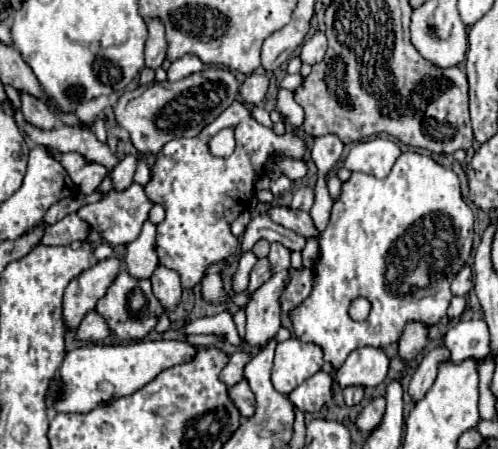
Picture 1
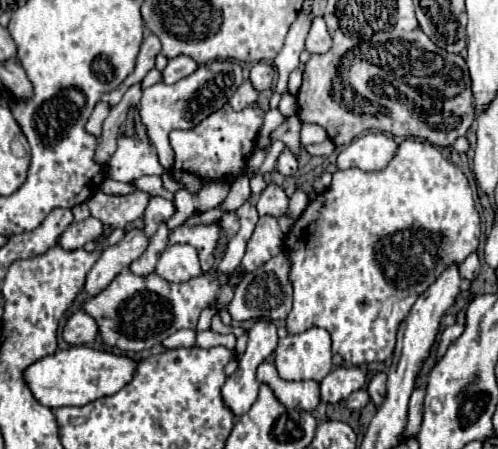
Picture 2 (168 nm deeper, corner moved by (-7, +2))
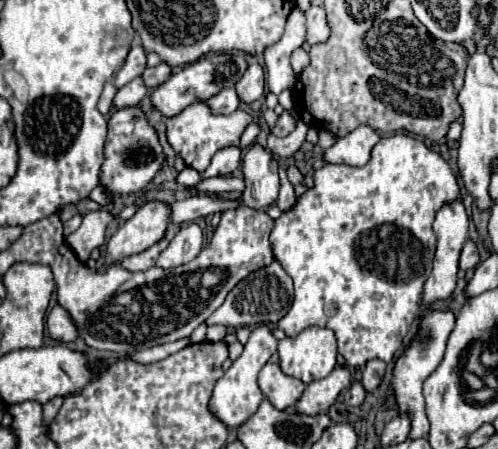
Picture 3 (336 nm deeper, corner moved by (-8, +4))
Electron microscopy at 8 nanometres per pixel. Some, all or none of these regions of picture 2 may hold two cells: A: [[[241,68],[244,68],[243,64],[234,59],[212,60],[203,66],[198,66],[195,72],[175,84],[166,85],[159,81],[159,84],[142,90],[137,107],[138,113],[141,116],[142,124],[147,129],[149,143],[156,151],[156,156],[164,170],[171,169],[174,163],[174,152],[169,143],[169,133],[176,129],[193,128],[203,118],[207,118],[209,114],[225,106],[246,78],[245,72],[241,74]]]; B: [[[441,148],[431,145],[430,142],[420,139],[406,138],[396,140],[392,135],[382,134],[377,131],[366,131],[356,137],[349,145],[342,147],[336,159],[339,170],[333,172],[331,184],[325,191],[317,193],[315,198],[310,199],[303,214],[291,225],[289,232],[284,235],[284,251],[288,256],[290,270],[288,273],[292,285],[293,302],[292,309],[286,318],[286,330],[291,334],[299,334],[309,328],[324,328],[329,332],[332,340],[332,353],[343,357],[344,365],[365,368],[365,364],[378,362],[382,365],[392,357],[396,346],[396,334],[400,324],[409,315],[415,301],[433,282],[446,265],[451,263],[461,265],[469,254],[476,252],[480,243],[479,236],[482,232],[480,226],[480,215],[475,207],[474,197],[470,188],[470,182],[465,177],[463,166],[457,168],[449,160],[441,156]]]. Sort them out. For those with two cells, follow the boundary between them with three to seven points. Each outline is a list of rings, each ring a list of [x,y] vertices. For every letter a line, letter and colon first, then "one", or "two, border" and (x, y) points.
A: one
B: two, border (399, 140), (390, 160), (382, 168), (363, 170), (353, 166), (339, 169)

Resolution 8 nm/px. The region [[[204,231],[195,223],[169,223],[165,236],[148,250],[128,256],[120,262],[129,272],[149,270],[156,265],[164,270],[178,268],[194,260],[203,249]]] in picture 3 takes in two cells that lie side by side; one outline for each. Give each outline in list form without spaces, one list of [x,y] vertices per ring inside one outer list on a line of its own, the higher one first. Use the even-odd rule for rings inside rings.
[[[169,223],[167,226],[167,230],[165,236],[156,244],[153,244],[148,250],[144,250],[144,252],[140,252],[140,254],[133,254],[132,256],[128,256],[120,262],[122,268],[125,268],[129,272],[141,272],[145,270],[149,270],[149,268],[153,268],[156,264],[156,259],[163,250],[166,249],[168,243],[176,236],[177,231],[180,231],[181,225],[177,225],[174,223]]]
[[[195,223],[181,225],[180,231],[156,259],[156,266],[164,270],[178,268],[194,260],[203,249],[204,231]]]

